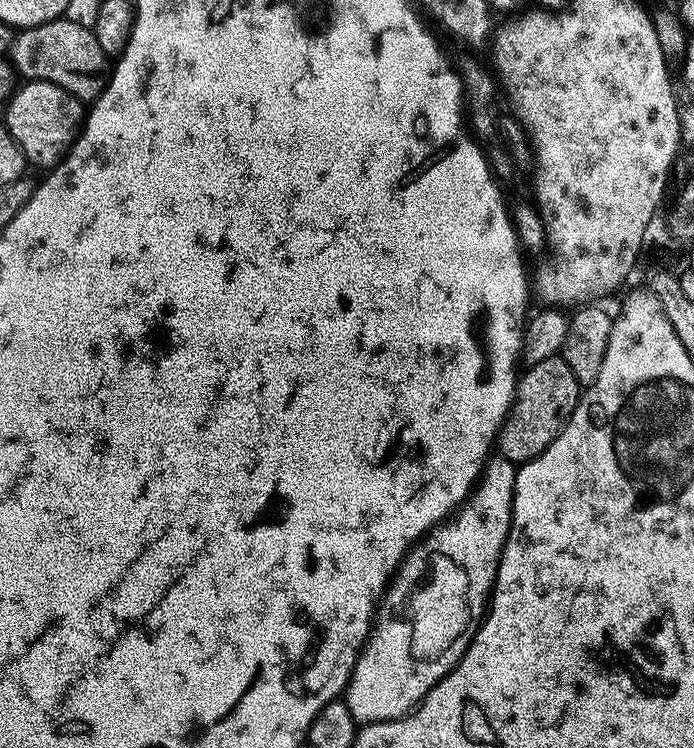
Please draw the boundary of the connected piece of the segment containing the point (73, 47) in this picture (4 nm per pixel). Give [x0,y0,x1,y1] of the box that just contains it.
[10,18,108,102]

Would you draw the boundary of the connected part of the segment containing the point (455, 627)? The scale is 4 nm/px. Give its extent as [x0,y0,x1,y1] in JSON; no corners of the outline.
[342,454,517,725]

